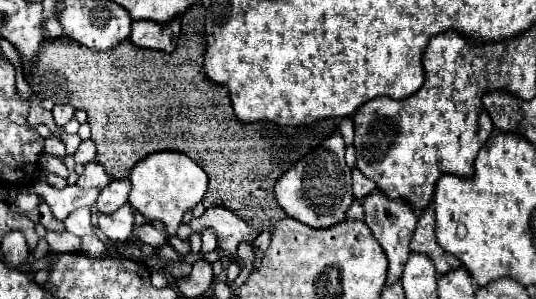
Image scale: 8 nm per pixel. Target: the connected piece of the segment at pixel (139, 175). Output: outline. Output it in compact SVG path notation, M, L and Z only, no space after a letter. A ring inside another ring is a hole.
M152 152L150 156L142 158L132 174L130 174L132 190L128 196L130 206L140 210L146 220L160 220L166 224L166 230L176 236L176 230L182 222L186 210L192 210L200 204L202 196L208 190L208 174L184 152Z

